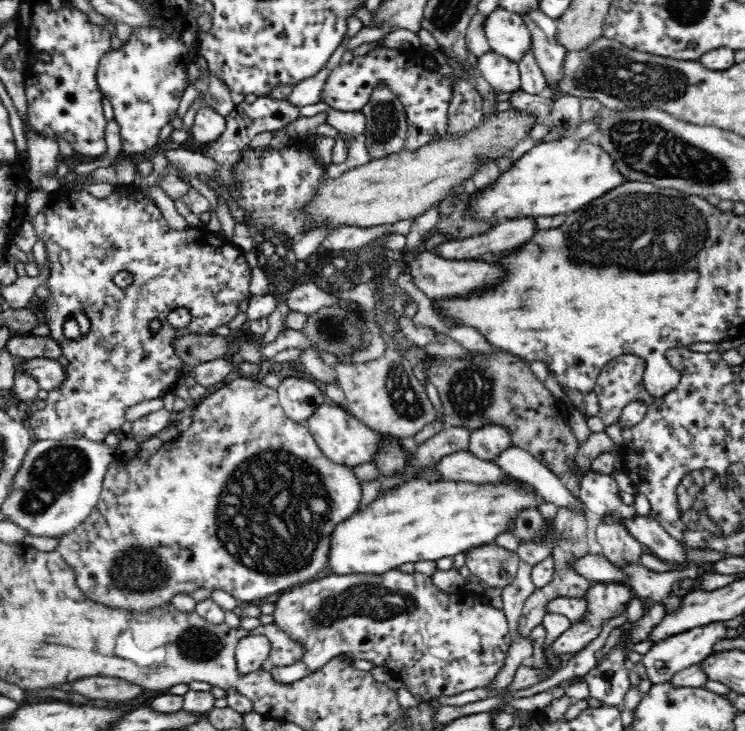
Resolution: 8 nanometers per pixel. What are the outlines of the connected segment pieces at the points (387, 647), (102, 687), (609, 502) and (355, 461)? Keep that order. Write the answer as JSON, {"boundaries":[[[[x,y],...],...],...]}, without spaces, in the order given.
{"boundaries":[[[[396,568],[381,575],[331,574],[291,588],[279,597],[274,603],[272,622],[304,649],[296,668],[273,671],[273,679],[286,684],[319,671],[330,659],[360,659],[387,668],[416,699],[434,701],[464,690],[484,688],[502,668],[512,643],[504,610],[494,608],[482,592],[463,587],[459,592],[445,593],[432,583],[432,577],[417,571],[402,572]]],[[[93,676],[75,680],[70,686],[74,693],[80,694],[89,700],[114,703],[134,700],[144,691],[141,686],[116,677]]],[[[586,472],[579,484],[579,498],[586,512],[632,518],[637,514],[634,506],[626,505],[619,496],[618,483],[610,475]]],[[[327,401],[310,418],[307,418],[304,424],[309,428],[320,450],[334,463],[352,469],[354,466],[370,463],[375,456],[376,440],[380,438],[380,435],[348,413],[343,406]]]]}

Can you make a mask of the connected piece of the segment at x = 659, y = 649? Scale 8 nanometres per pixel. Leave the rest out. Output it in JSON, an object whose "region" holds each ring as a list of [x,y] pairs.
{"region":[[[711,622],[710,624],[696,627],[666,638],[660,639],[657,643],[646,646],[643,649],[643,664],[647,670],[648,678],[652,684],[662,684],[672,680],[672,677],[680,670],[698,664],[708,657],[712,652],[712,646],[718,642],[718,638],[724,638],[726,626],[720,622]]]}

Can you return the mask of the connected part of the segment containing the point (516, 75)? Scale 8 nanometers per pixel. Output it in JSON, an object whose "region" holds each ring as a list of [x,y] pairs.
{"region":[[[490,50],[477,57],[476,69],[498,92],[521,88],[519,65]]]}

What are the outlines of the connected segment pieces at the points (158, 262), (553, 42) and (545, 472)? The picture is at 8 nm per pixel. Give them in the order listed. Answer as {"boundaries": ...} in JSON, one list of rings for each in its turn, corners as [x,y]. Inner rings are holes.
{"boundaries":[[[[118,185],[112,188],[112,192],[106,198],[96,198],[92,196],[85,188],[81,190],[68,189],[63,187],[57,196],[50,197],[46,203],[44,212],[36,214],[36,218],[31,222],[35,230],[38,240],[44,243],[46,248],[46,262],[48,264],[49,274],[46,280],[49,289],[49,295],[41,302],[41,321],[48,326],[50,334],[48,337],[52,338],[62,348],[64,358],[68,361],[68,366],[65,368],[66,376],[64,382],[58,388],[48,391],[48,398],[46,398],[46,407],[44,410],[37,412],[28,412],[26,416],[26,426],[32,434],[34,440],[68,440],[68,439],[88,439],[99,442],[104,442],[104,438],[109,433],[116,432],[122,424],[126,421],[124,414],[128,408],[132,408],[144,400],[152,400],[152,398],[163,398],[164,395],[172,393],[177,388],[177,382],[183,376],[182,368],[185,365],[184,361],[180,359],[176,353],[176,346],[174,340],[187,336],[188,334],[206,334],[214,335],[217,328],[222,325],[229,325],[232,320],[241,312],[246,300],[251,296],[248,291],[248,280],[250,277],[250,266],[244,258],[244,252],[238,246],[228,242],[222,235],[206,230],[206,228],[196,228],[192,226],[185,226],[184,230],[180,231],[168,225],[166,219],[162,215],[160,208],[156,206],[142,189],[131,185]],[[119,270],[128,270],[133,274],[133,282],[126,289],[119,288],[114,285],[112,277]],[[174,308],[188,308],[191,312],[192,322],[186,325],[182,330],[173,330],[168,325],[166,316],[170,310]],[[78,310],[84,311],[84,314],[90,318],[92,328],[90,334],[83,339],[68,340],[62,334],[63,324],[68,320],[74,319],[74,314]],[[158,321],[161,323],[160,329],[157,332],[151,330],[151,323]]],[[[530,8],[528,12],[518,14],[530,31],[529,50],[534,62],[542,69],[547,82],[558,84],[567,48],[558,42],[556,19],[544,15],[539,8]]],[[[508,447],[500,456],[493,460],[502,470],[510,476],[525,480],[535,486],[536,493],[556,506],[569,506],[576,504],[576,499],[564,487],[562,479],[543,466],[534,456],[524,449]]]]}

